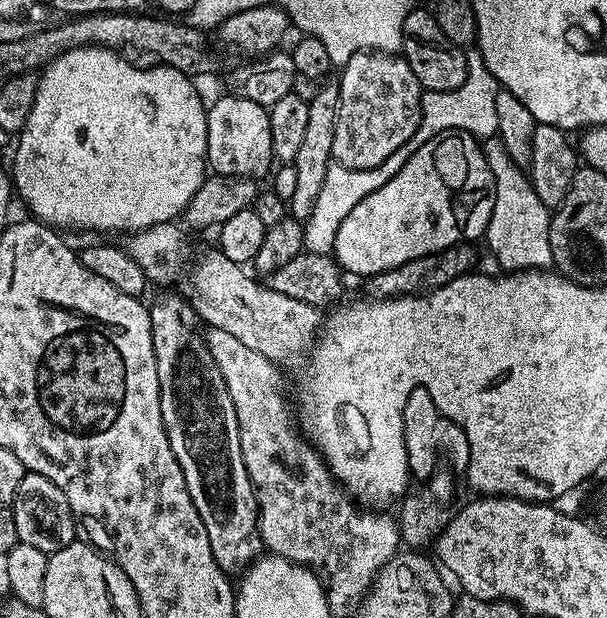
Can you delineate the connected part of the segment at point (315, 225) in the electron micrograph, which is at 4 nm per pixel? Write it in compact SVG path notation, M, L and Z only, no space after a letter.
M480 52L468 54L469 66L467 79L455 91L425 91L421 94L421 122L408 145L399 147L387 160L374 169L348 169L336 163L327 167L327 175L323 178L323 187L319 190L319 199L315 199L315 207L311 207L311 215L304 218L306 253L332 254L335 235L339 231L339 223L347 219L347 214L355 208L359 199L367 199L371 191L379 191L387 179L391 179L407 163L411 150L419 148L427 139L439 135L448 129L460 129L478 139L489 139L497 132L499 118L495 116L495 95L499 86L493 80L491 71L483 63Z

